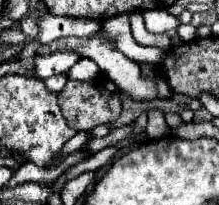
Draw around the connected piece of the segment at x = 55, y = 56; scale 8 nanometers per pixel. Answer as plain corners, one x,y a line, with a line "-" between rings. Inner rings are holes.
60,51
60,53
52,53
52,55
34,55
34,65
36,65
36,73
46,79
58,73
66,73
74,63
80,61
80,55
72,53
72,51

